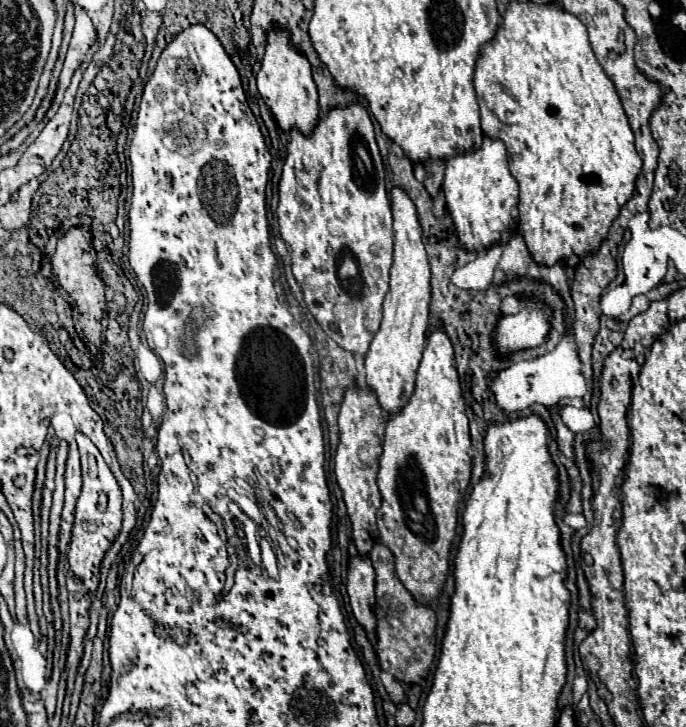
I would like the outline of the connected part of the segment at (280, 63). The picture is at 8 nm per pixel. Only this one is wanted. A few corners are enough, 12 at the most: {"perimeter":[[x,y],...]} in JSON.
{"perimeter":[[268,29],[256,75],[280,129],[312,133],[318,91],[290,31]]}

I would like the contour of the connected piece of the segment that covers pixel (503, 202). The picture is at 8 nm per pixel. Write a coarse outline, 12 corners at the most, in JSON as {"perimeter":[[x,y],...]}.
{"perimeter":[[500,139],[446,159],[442,189],[468,251],[500,241],[518,183]]}

